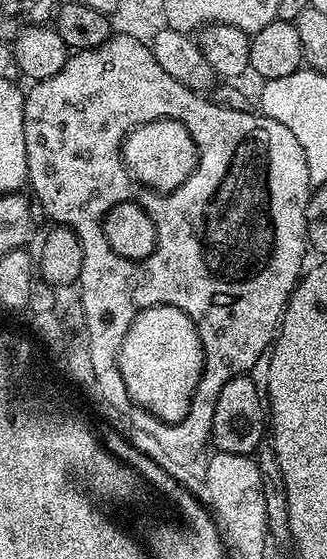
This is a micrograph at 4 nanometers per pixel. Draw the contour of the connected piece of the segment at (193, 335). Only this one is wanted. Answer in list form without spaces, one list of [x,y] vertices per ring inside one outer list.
[[[154,305],[136,313],[116,357],[116,366],[133,402],[165,424],[180,422],[187,416],[203,365],[204,351],[196,325],[187,313],[172,305]]]

